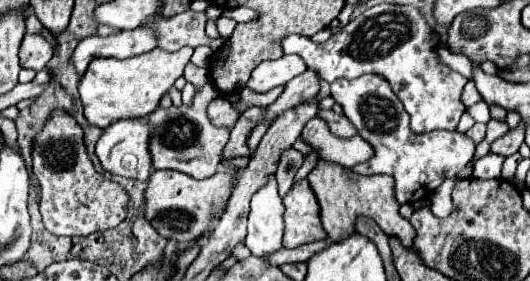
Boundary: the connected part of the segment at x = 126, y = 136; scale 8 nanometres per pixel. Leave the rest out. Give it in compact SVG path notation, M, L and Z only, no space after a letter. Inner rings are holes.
M144 118L114 122L102 132L100 140L96 142L96 156L102 162L102 168L106 172L146 182L152 172L150 154L148 154L148 138L150 138L150 126L144 122Z

